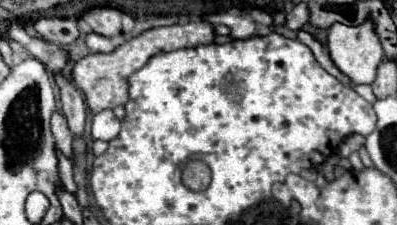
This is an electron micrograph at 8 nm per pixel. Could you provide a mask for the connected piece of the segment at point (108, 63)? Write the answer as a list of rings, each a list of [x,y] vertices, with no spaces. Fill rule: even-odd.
[[[187,22],[187,24],[173,24],[173,26],[161,26],[161,28],[151,28],[145,30],[143,34],[131,38],[129,42],[121,44],[109,54],[89,54],[81,58],[75,68],[73,68],[73,80],[77,88],[81,88],[87,96],[87,104],[93,114],[105,110],[105,108],[115,108],[115,106],[125,106],[129,100],[129,76],[141,70],[149,56],[157,54],[159,50],[177,50],[177,48],[193,48],[197,44],[211,44],[215,40],[215,30],[209,22]]]

